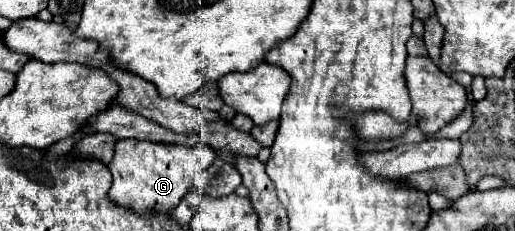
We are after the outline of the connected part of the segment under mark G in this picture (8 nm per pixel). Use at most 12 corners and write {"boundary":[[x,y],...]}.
{"boundary":[[119,139],[109,197],[141,215],[171,213],[217,157]]}

